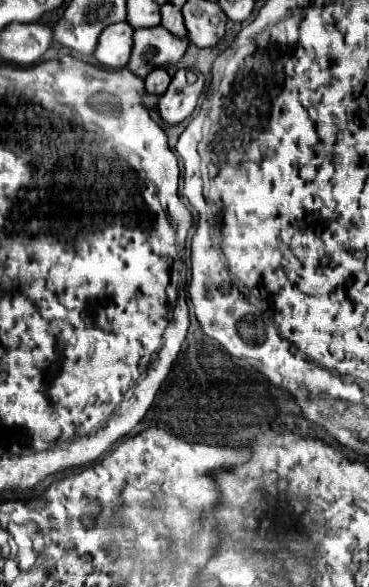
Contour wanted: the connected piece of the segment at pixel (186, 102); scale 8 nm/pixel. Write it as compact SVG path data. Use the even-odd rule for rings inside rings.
M184 68L178 70L166 94L160 96L158 102L158 112L162 120L168 124L180 124L182 120L186 120L194 112L198 98L204 92L204 86L206 80L202 72L184 70Z

